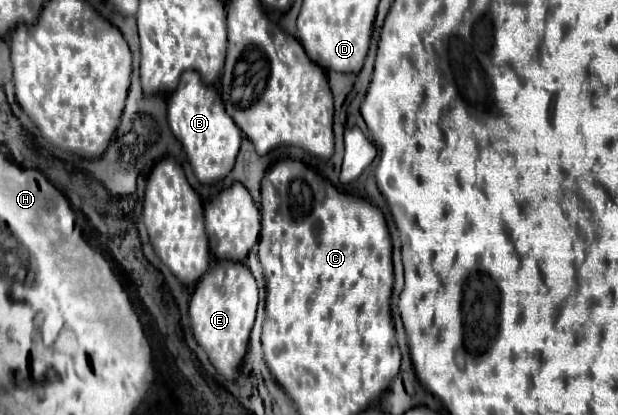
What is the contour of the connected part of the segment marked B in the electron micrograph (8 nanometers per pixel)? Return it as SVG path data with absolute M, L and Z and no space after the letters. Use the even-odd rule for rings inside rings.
M193 69L181 75L177 89L169 95L167 121L173 135L181 141L195 177L201 183L219 181L233 169L243 137L241 129L237 129L237 125L233 125L233 119L225 113L217 89L213 85L205 85L201 81L201 75L193 73Z

